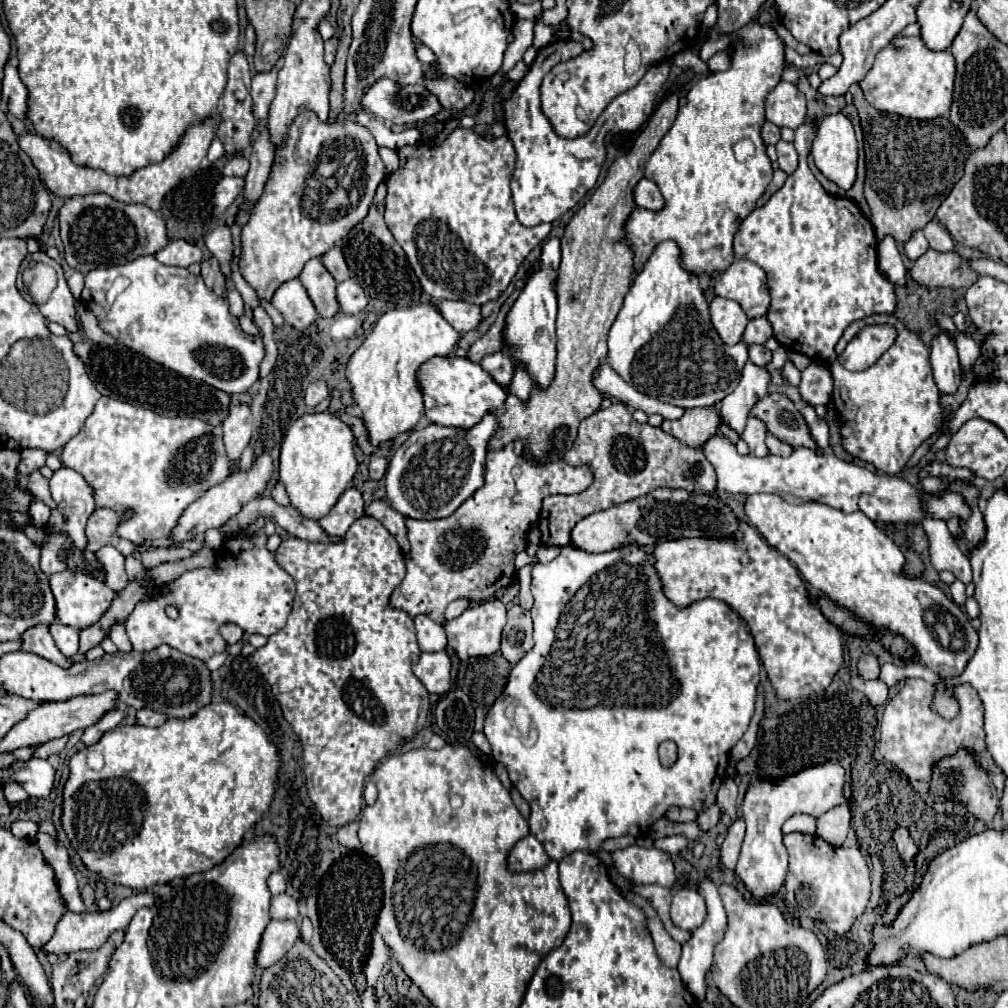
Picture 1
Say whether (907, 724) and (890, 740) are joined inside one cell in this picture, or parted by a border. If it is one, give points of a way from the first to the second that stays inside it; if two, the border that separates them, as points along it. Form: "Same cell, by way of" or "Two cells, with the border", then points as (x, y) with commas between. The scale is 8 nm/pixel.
Same cell, by way of (892, 725)

